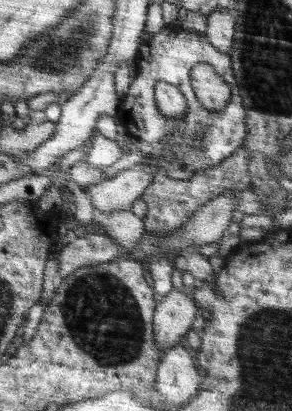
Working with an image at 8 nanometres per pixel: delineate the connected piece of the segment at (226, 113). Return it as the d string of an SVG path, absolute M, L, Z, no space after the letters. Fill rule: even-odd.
M164 26L160 32L150 35L138 49L135 57L136 78L129 88L126 96L121 98L121 106L117 110L114 119L119 128L134 140L149 144L161 144L162 148L173 147L181 149L179 153L181 163L187 165L185 169L194 172L206 170L212 166L222 165L223 161L238 151L244 144L248 135L245 122L245 110L239 97L239 88L232 71L232 59L227 53L218 51L204 35L198 37L192 30L173 31L170 26ZM197 63L210 63L214 71L231 88L230 98L221 111L208 111L198 101L191 85L191 69ZM165 81L174 85L185 98L185 117L172 121L159 113L155 103L156 83ZM199 139L201 147L196 151L189 151L191 141Z

